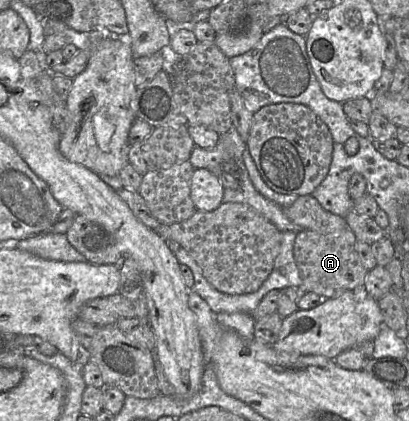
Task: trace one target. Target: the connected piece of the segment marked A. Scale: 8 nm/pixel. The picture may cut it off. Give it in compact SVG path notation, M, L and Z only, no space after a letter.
M350 228L328 234L310 230L298 232L294 241L294 259L303 280L300 291L315 293L327 299L336 298L345 291L362 286L368 270L355 251L356 241Z

